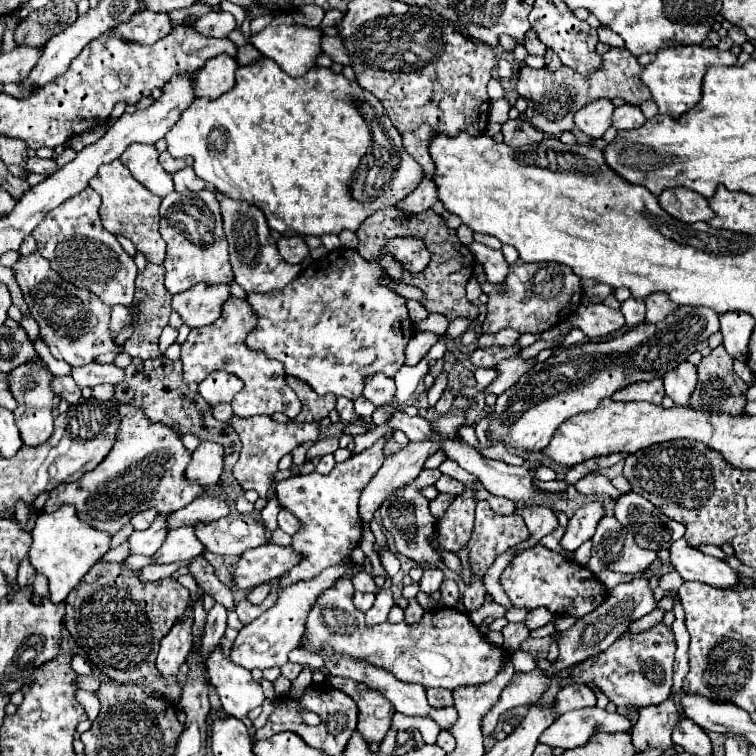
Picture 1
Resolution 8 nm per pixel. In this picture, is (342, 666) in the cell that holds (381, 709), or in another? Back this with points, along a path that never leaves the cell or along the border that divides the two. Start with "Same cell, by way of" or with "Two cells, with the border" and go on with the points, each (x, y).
Two cells, with the border (328, 675), (351, 679), (356, 681), (356, 683), (363, 683), (366, 687), (379, 691), (392, 703), (395, 712)

